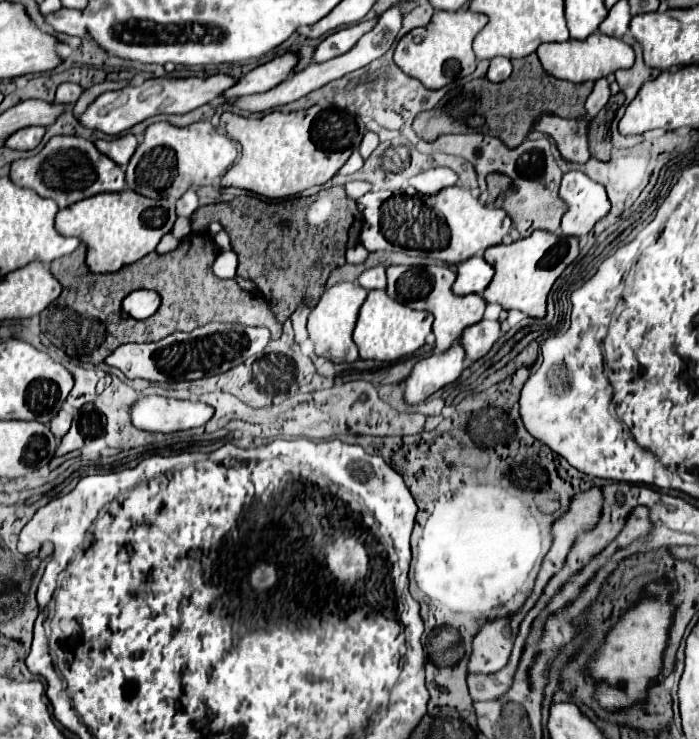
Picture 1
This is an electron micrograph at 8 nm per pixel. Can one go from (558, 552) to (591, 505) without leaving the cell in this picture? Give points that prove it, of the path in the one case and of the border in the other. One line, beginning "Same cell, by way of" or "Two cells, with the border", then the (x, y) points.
Same cell, by way of (568, 522)

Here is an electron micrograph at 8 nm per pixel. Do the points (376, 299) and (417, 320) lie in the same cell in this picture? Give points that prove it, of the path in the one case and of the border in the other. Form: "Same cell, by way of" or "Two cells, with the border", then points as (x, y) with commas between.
Same cell, by way of (392, 320)

